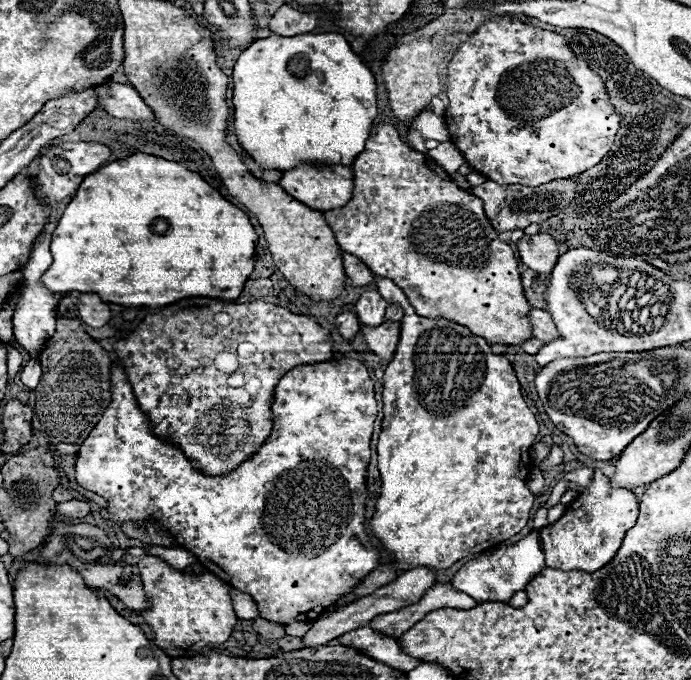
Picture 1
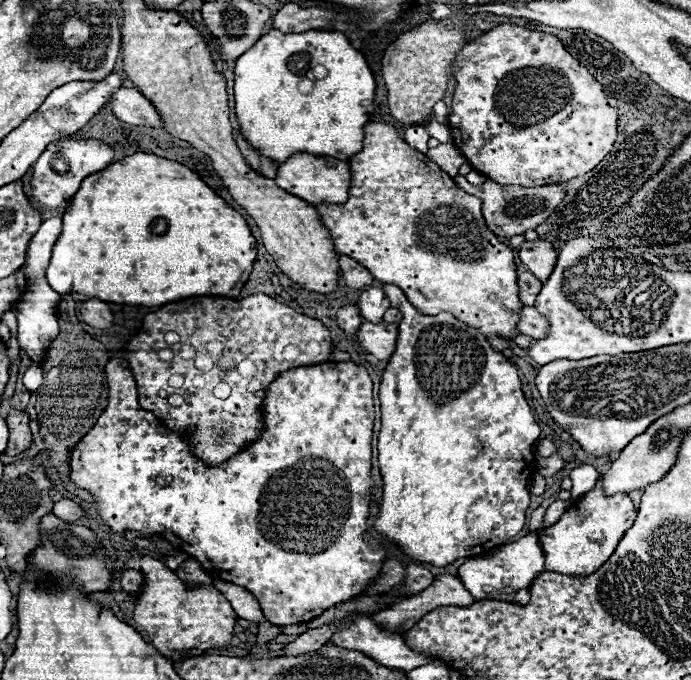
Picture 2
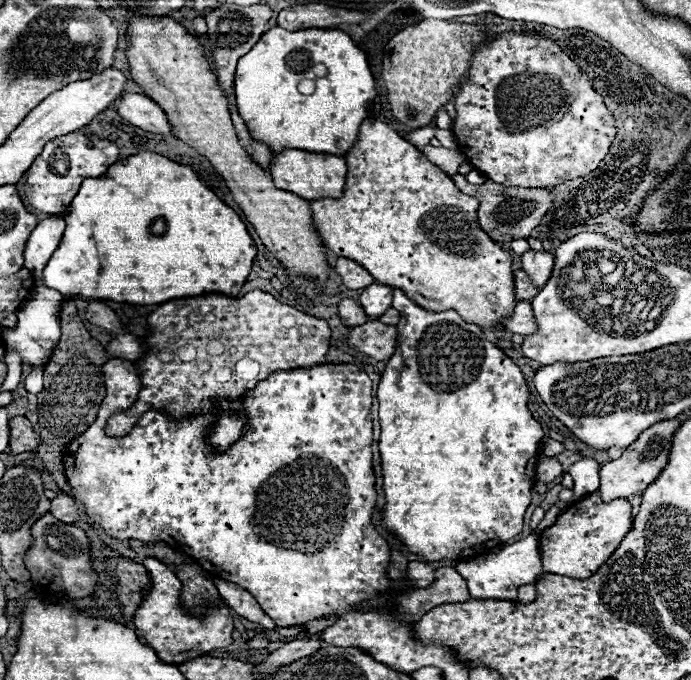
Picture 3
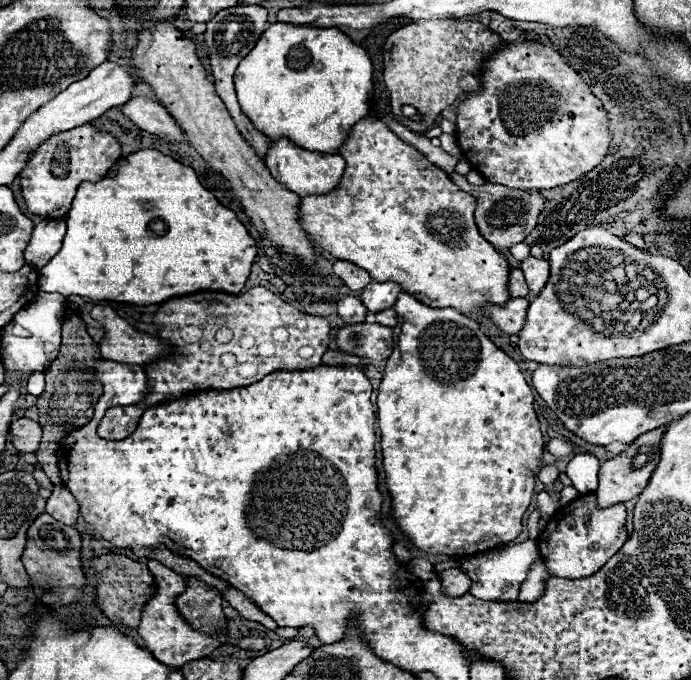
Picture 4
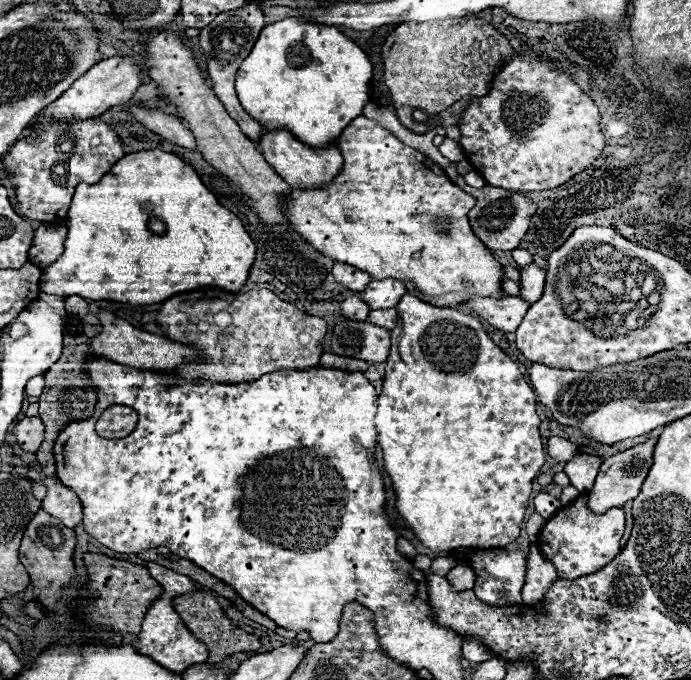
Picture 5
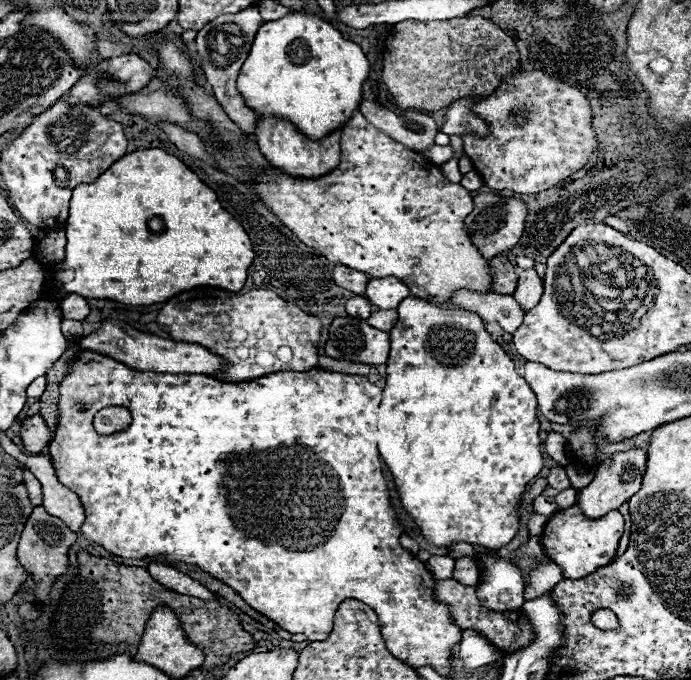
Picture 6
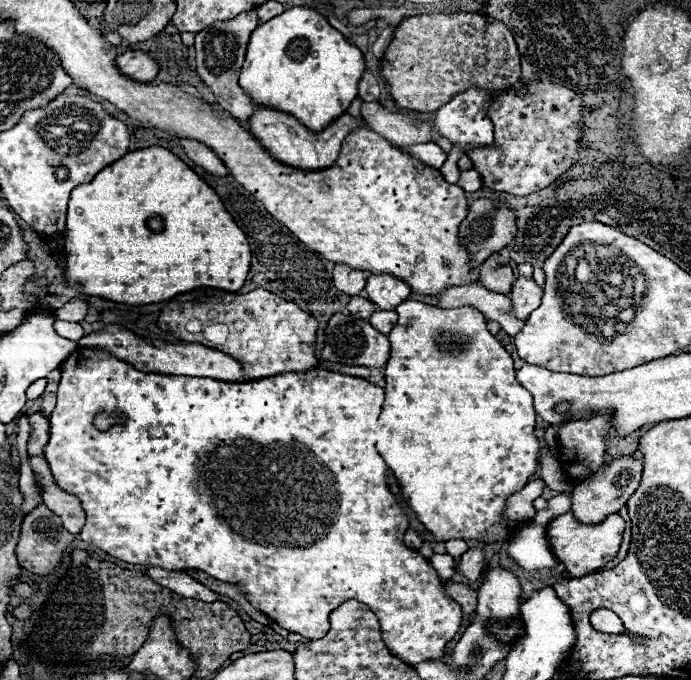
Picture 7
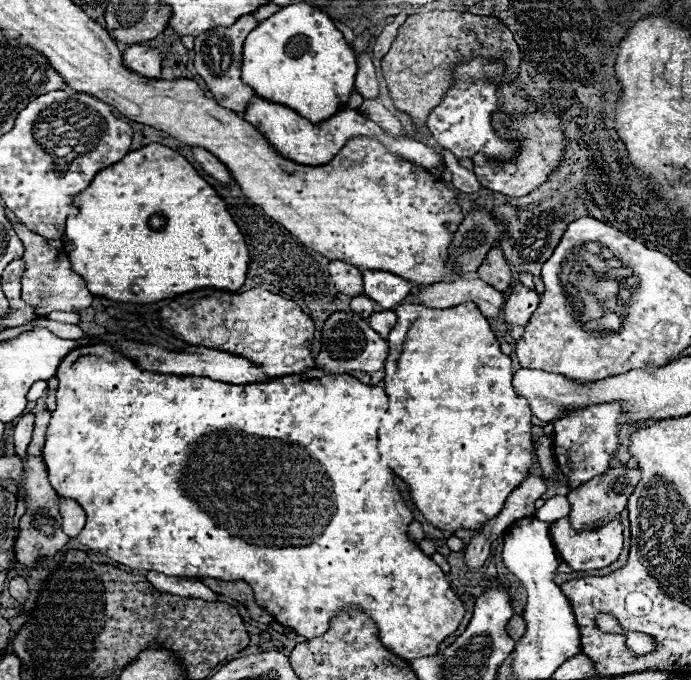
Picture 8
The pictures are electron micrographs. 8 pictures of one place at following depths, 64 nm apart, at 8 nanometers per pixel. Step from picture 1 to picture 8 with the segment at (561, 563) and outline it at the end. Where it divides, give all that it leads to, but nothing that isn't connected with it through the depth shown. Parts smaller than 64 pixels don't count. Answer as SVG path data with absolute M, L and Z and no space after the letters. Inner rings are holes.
M562 518L554 524L550 524L550 534L552 534L552 542L554 542L560 558L566 564L570 564L576 572L606 568L606 566L614 564L622 554L622 524L620 524L620 520L608 522L600 530L576 532L576 530L572 530L572 526L568 526L568 518Z

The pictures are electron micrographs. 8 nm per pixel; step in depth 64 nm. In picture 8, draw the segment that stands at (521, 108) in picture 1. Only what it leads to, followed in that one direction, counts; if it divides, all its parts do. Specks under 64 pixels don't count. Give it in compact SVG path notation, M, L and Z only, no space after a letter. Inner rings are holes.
M554 96L548 100L546 106L536 106L536 112L530 112L520 122L512 122L502 112L496 114L496 130L500 130L500 134L504 134L506 138L520 140L522 150L516 156L516 160L512 160L512 162L490 162L488 158L484 158L484 154L476 154L476 158L472 158L472 162L474 162L474 172L478 176L478 182L492 192L512 196L512 198L520 198L520 196L532 192L536 186L540 186L540 182L544 182L546 174L558 166L558 162L562 158L562 150L564 150L564 134L562 134L560 120L558 120L556 112L548 110L548 108L552 108L552 106L568 108L570 104L572 104L572 98Z

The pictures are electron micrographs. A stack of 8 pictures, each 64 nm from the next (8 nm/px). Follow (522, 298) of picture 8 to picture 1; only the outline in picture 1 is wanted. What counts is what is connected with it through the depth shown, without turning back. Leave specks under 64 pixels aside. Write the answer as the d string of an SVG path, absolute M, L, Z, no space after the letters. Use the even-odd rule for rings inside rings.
M550 234L524 236L518 244L520 260L538 274L550 274L558 262L558 246Z

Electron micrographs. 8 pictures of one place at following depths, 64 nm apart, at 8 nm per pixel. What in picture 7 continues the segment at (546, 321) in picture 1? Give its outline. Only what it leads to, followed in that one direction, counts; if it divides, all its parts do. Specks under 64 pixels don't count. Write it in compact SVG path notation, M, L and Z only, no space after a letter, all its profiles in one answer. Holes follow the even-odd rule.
M480 282L462 284L462 286L448 286L438 296L430 296L434 300L434 306L438 308L460 308L460 306L474 306L478 308L484 318L496 320L510 336L516 336L524 322L518 318L512 318L510 314L510 298L506 294L498 294L482 286Z

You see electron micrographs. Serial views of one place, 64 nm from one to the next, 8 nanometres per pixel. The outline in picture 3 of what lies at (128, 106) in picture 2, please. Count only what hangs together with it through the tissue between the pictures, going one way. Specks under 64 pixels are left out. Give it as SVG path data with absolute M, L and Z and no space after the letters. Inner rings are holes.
M126 92L120 102L116 102L116 110L124 120L128 120L134 126L140 126L142 130L172 136L172 126L164 114L164 110L150 100L144 94Z

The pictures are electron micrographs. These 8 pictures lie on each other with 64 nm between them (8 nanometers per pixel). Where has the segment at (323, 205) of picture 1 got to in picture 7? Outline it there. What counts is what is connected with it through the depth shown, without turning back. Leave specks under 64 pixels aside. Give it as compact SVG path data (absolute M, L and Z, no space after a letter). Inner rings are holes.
M256 106L254 114L248 118L248 126L250 130L256 134L256 138L262 140L262 146L280 162L288 164L288 166L298 166L304 170L320 170L320 168L328 168L340 152L340 146L344 142L344 138L354 132L358 126L368 128L368 122L364 122L362 118L354 118L350 114L342 114L340 118L336 118L334 122L330 122L324 130L320 132L312 132L308 130L302 122L298 122L294 116L282 112L282 110L274 110L274 108L266 108L266 106Z

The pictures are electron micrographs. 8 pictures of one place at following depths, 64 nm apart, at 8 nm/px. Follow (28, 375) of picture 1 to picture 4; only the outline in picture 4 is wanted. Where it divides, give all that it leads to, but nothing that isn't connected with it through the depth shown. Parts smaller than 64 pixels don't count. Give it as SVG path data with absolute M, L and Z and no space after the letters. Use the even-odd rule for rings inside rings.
M42 372L32 374L32 376L28 378L28 382L26 382L26 390L28 390L28 394L32 394L32 396L40 396L40 394L44 392L44 374L42 374Z

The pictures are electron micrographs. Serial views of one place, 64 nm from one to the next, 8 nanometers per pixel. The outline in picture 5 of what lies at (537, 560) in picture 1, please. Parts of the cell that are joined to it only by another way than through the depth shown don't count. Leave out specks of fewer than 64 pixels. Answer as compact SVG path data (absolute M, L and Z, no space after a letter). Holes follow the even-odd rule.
M478 550L468 562L476 572L474 594L490 606L514 606L522 604L522 586L526 574L526 554L524 552L506 552L506 550Z

